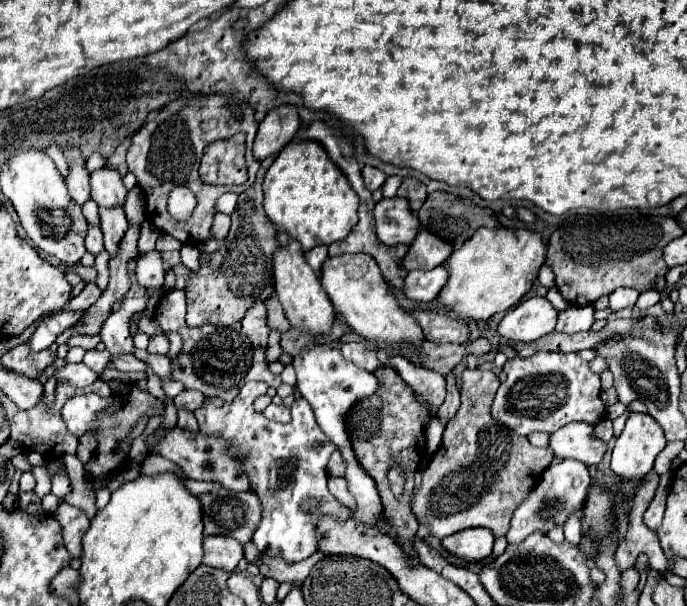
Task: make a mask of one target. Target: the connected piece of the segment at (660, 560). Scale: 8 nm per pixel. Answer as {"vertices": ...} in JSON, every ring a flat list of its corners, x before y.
{"vertices":[[655,470,649,472,645,476,645,482,641,484,641,488,637,490,637,494,633,498,633,506,629,512,629,530,627,530,625,538,619,542,614,557,617,568,621,568,621,571,635,566,637,554,645,552,651,560,651,568,657,572,665,572,667,556,665,556,661,544,655,540,655,532,649,530,643,522,643,514,645,514,649,502,653,500,657,482,659,482,659,474]]}

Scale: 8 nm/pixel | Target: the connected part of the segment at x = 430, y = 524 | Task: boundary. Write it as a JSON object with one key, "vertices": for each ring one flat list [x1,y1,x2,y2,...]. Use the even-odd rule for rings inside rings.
{"vertices":[[465,370,461,376,461,406,457,414,447,422,443,432,443,444,433,456,429,468,423,472,423,484,417,492,413,492,413,514,417,520,427,526,427,530,445,538,465,528,489,528,495,536,505,536,509,530,509,520,515,508,529,496,529,492,537,486,541,474,549,468,553,460,553,452,549,448,531,446,525,436,515,434,507,426,501,426,491,416,491,404,497,388,501,386,497,374,491,370]]}

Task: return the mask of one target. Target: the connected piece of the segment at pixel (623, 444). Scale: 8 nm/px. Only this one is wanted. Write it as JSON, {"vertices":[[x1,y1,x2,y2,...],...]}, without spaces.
{"vertices":[[631,412,621,436,615,440,611,470,623,478,643,478,653,470,655,456,663,448,665,436,655,418]]}

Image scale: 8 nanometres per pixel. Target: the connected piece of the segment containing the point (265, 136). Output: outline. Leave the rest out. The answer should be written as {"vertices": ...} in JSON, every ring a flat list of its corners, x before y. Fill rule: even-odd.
{"vertices":[[281,104,271,112,267,112,255,136,255,146,253,146,255,158,265,160,267,156,277,154,285,144,293,140,299,126,301,120,293,104]]}

